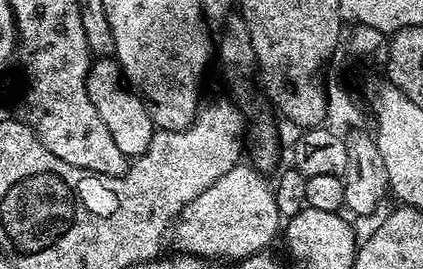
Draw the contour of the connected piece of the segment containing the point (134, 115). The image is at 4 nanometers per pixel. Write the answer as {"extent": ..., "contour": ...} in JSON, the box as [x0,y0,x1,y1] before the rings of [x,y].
{"extent":[86,57,154,157],"contour":[[[100,57],[89,66],[86,89],[94,109],[98,109],[98,117],[102,117],[102,125],[110,129],[110,137],[114,137],[118,149],[122,149],[122,153],[129,157],[146,153],[154,130],[148,104],[126,82],[124,72],[115,58]]]}

